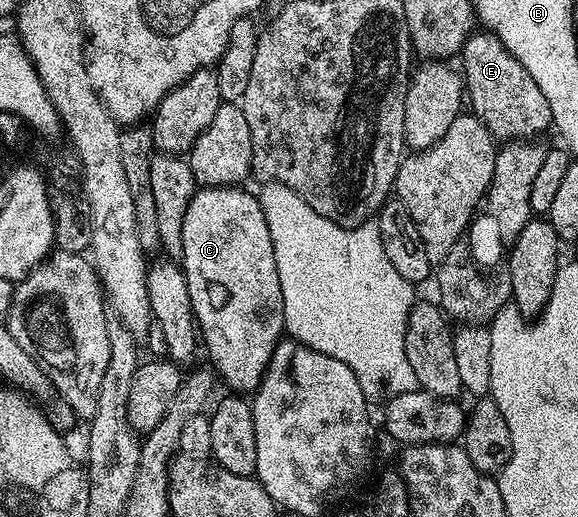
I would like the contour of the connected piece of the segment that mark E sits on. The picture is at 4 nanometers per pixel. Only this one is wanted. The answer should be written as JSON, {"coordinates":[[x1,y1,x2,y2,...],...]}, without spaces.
{"coordinates":[[482,33,483,35,468,34,467,42,464,43,461,52,463,67,461,74,465,80,465,95,469,100,470,110,489,129,489,133,499,141,514,141,516,139,530,139,539,137,546,127,552,126,551,110,549,101,545,101,545,93,537,89,537,81,529,77,529,73,523,68,521,63,505,49,505,45,494,33]]}

